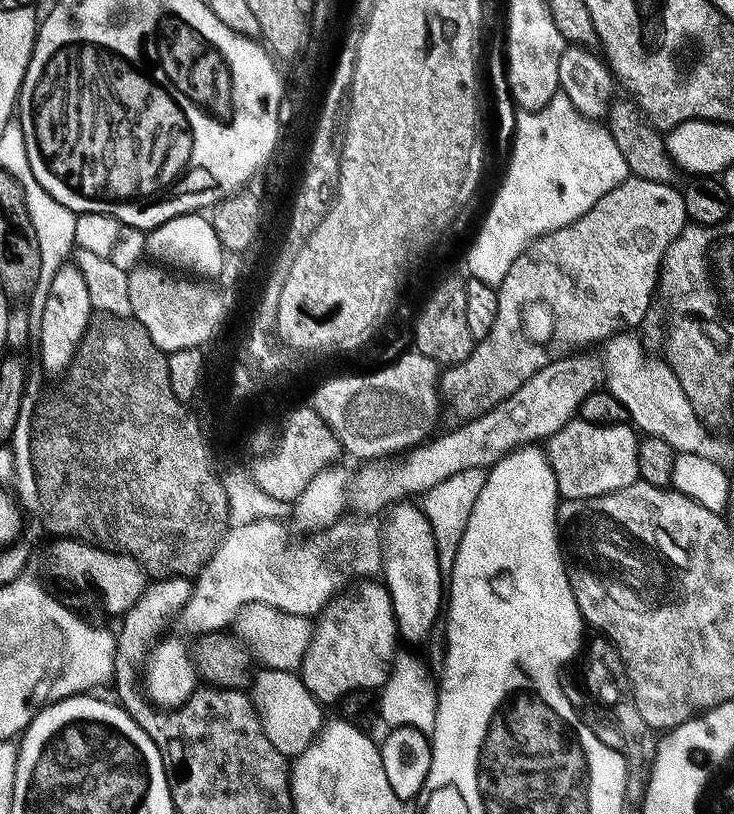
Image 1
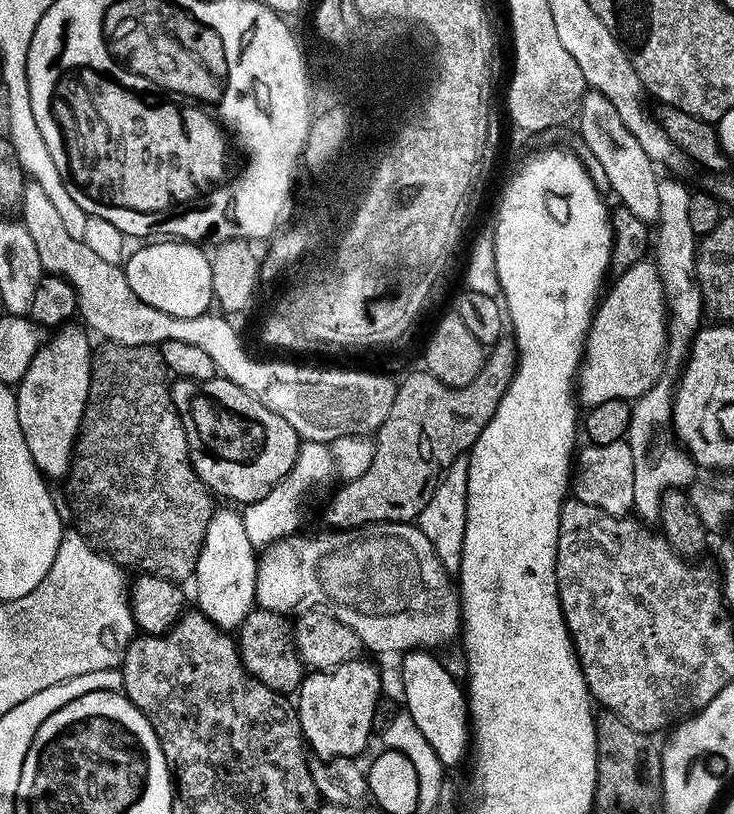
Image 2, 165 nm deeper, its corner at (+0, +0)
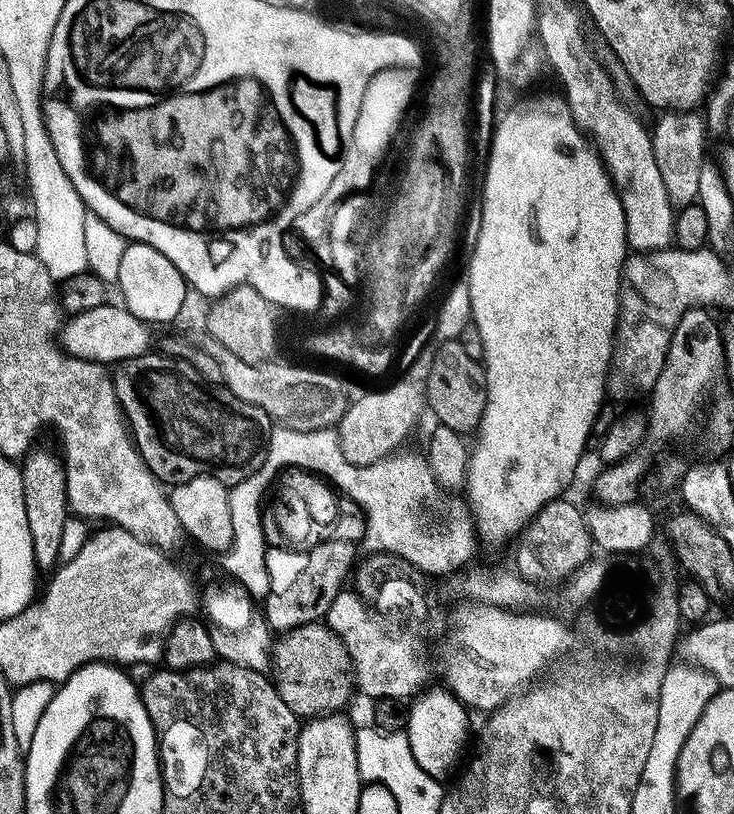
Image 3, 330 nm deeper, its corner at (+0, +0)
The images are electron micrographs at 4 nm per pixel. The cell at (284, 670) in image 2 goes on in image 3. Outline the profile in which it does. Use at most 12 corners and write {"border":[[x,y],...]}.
{"border":[[327,623],[270,648],[270,672],[297,718],[344,710],[354,677]]}

